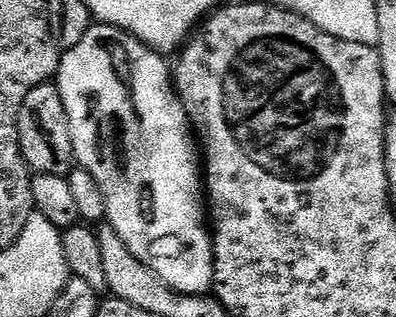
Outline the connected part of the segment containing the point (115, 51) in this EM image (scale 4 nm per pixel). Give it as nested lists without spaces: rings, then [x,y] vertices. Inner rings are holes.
[[[93,24],[90,25],[87,36],[83,36],[83,40],[75,44],[75,48],[62,53],[55,85],[59,96],[63,96],[63,108],[67,108],[76,165],[91,176],[95,176],[95,184],[99,184],[103,192],[105,218],[108,225],[113,226],[115,232],[119,232],[119,236],[123,236],[123,244],[127,244],[127,248],[135,252],[137,259],[147,264],[147,268],[157,273],[171,289],[183,294],[204,294],[213,284],[213,239],[210,227],[207,225],[207,206],[203,201],[203,158],[199,153],[199,142],[195,137],[195,131],[189,125],[189,117],[173,85],[170,63],[165,62],[168,61],[162,55],[155,53],[151,47],[143,45],[138,38],[134,38],[127,31],[114,26]]]

